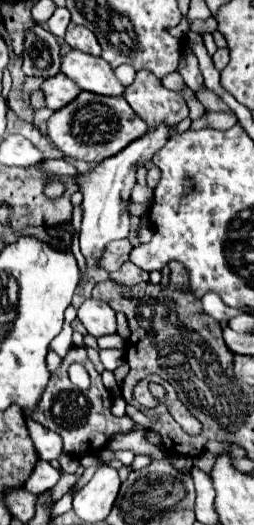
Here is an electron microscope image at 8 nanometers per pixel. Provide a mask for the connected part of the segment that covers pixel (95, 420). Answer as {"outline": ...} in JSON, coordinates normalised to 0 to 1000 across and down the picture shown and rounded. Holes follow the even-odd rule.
{"outline":[[[283,659],[276,670],[244,682],[244,697],[220,705],[220,712],[197,716],[197,728],[150,766],[150,773],[134,777],[126,785],[126,796],[142,804],[157,804],[165,811],[181,811],[189,819],[213,819],[220,827],[236,827],[244,842],[252,842],[252,861],[291,869],[291,872],[323,872],[339,865],[378,865],[394,861],[441,830],[457,827],[480,827],[480,823],[512,823],[528,819],[535,804],[512,796],[512,792],[449,792],[433,785],[441,777],[441,750],[433,743],[402,731],[402,720],[394,712],[378,709],[378,701],[362,697],[362,690],[346,686],[346,674],[331,663],[307,663],[307,659]],[[283,690],[315,690],[346,712],[354,712],[354,739],[346,743],[315,743],[299,739],[276,720],[268,720],[268,701]]]}

